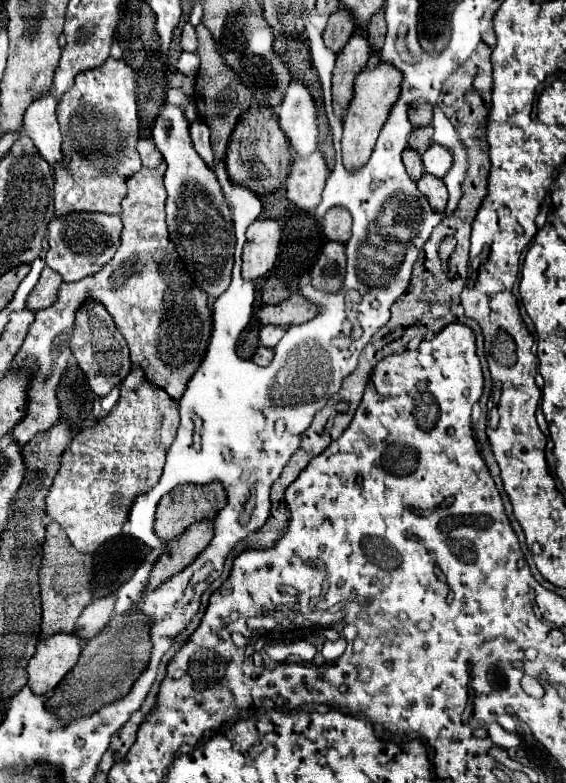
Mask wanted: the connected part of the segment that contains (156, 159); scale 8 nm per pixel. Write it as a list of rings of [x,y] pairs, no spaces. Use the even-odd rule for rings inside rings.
[[[139,138],[137,142],[137,152],[141,156],[141,162],[145,168],[157,168],[163,162],[161,152],[157,150],[157,146],[153,144],[151,138]]]

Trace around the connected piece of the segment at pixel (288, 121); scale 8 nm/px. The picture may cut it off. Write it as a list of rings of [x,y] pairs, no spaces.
[[[297,78],[291,80],[279,106],[279,124],[299,156],[309,156],[317,150],[317,108],[311,92]]]

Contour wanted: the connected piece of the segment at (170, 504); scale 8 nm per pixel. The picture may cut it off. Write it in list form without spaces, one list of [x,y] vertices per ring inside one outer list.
[[[209,482],[209,484],[185,484],[173,488],[173,492],[165,494],[157,506],[157,520],[155,520],[155,534],[163,540],[173,540],[183,534],[185,528],[189,528],[193,522],[199,522],[203,518],[215,516],[223,506],[227,504],[227,492],[221,482]]]

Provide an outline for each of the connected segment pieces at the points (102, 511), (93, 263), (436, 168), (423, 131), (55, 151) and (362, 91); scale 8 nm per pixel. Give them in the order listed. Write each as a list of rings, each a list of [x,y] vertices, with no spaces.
[[[133,366],[129,376],[121,382],[121,398],[115,408],[105,418],[97,420],[93,428],[85,428],[73,438],[61,458],[61,470],[49,490],[47,514],[65,530],[71,544],[79,552],[95,552],[103,542],[115,538],[121,532],[129,516],[129,508],[133,506],[133,500],[157,484],[163,472],[165,454],[175,440],[177,426],[177,402],[169,398],[165,390],[151,384],[139,366]]]
[[[73,212],[65,218],[53,218],[49,224],[49,250],[45,254],[45,264],[61,274],[63,282],[77,282],[85,276],[97,274],[105,262],[115,256],[121,238],[121,216],[111,214],[91,214],[91,212]]]
[[[433,144],[421,158],[425,164],[425,172],[433,174],[437,178],[443,178],[449,172],[449,168],[453,166],[451,152],[441,144]]]
[[[433,126],[415,128],[409,136],[409,148],[413,148],[417,154],[423,154],[431,144],[433,144]]]
[[[51,92],[35,96],[23,116],[23,132],[33,140],[39,154],[49,162],[57,164],[63,158],[61,152],[61,132],[55,114],[57,100]]]
[[[375,60],[373,66],[363,68],[359,72],[359,76],[355,78],[353,100],[349,102],[349,108],[343,116],[343,140],[341,140],[343,162],[349,170],[361,168],[369,160],[373,146],[377,142],[377,136],[401,92],[401,80],[403,80],[401,70],[393,68],[393,64],[389,64],[385,60]]]

